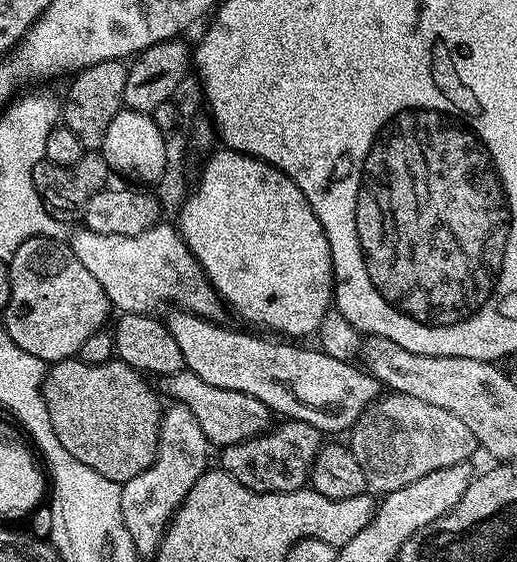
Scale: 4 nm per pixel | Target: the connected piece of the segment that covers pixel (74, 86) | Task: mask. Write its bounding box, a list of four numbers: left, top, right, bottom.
[61,59,128,149]

